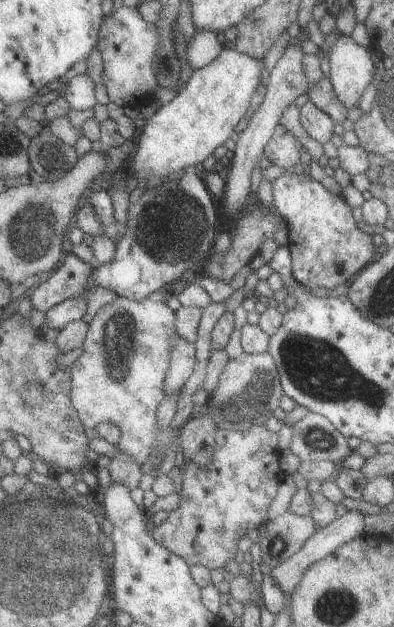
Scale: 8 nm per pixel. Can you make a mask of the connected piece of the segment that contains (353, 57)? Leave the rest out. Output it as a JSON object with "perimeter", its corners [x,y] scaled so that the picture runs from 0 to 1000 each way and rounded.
{"perimeter":[[[860,56],[830,94],[835,126],[860,164],[881,174],[906,171],[916,148],[947,129],[937,78],[906,72],[886,57]]]}

